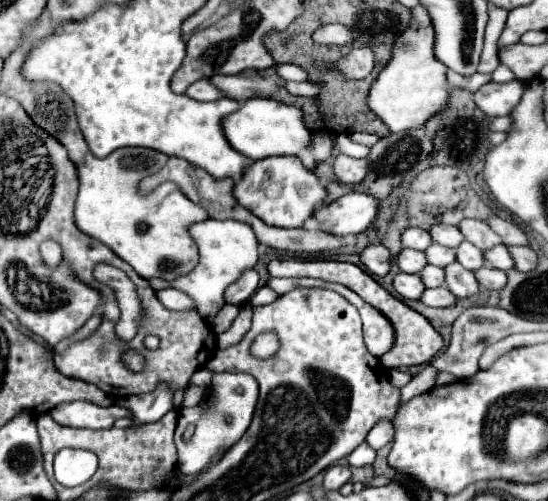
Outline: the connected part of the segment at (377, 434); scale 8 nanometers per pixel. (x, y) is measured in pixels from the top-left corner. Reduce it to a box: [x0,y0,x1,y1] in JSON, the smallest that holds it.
[366,423,394,449]

